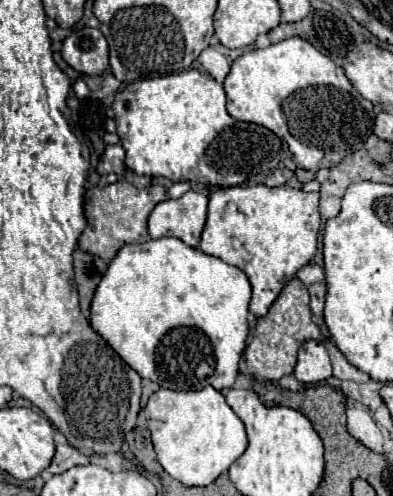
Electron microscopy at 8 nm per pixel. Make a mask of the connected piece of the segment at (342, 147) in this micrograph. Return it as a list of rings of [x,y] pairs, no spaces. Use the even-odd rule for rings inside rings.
[[[297,36],[271,44],[263,50],[251,50],[241,54],[231,64],[231,70],[223,86],[227,92],[227,112],[235,120],[261,124],[271,132],[275,132],[283,142],[287,142],[297,168],[303,170],[317,172],[321,168],[339,164],[347,154],[363,148],[365,140],[373,134],[373,124],[375,124],[373,106],[361,106],[363,98],[351,86],[343,68]]]

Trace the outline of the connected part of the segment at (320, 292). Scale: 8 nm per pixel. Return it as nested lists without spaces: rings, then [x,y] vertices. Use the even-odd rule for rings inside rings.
[[[309,262],[297,272],[297,278],[309,288],[311,294],[311,312],[315,316],[323,316],[323,302],[325,302],[325,274],[323,268],[315,262]]]

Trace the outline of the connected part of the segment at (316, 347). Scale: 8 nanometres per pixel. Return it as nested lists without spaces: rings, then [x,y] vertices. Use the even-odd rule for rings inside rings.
[[[307,340],[301,344],[293,376],[303,384],[317,384],[331,376],[331,360],[323,342]]]

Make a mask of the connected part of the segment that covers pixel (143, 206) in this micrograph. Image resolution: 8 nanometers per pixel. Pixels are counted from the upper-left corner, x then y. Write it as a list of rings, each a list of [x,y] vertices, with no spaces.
[[[119,180],[115,184],[107,184],[105,188],[89,186],[83,196],[83,212],[87,220],[87,228],[79,236],[79,248],[83,252],[91,252],[105,262],[109,262],[119,248],[131,242],[147,242],[147,216],[155,208],[155,204],[163,202],[167,192],[163,186],[149,186],[149,188],[135,188],[133,184]]]

